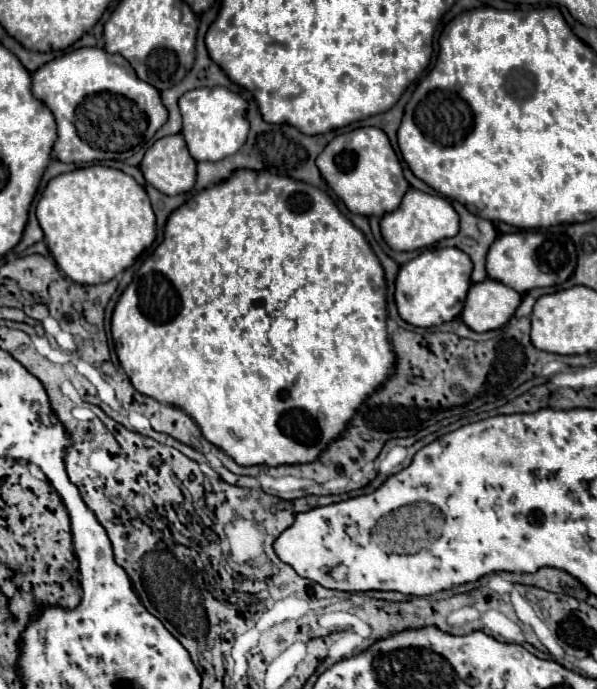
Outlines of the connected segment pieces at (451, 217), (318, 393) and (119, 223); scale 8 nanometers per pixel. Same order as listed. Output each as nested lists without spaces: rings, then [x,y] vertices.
[[[411,188],[399,210],[385,214],[381,218],[381,234],[385,238],[385,242],[393,248],[393,250],[419,250],[425,246],[431,246],[443,238],[451,238],[459,232],[459,214],[455,212],[455,208],[451,206],[451,202],[443,196],[433,196],[433,194],[425,194],[421,190]]]
[[[239,170],[225,182],[199,192],[193,202],[171,214],[165,226],[165,240],[141,264],[133,282],[121,294],[113,310],[111,332],[117,358],[135,390],[185,410],[195,420],[203,438],[231,456],[239,466],[309,464],[315,462],[325,448],[347,430],[349,420],[355,416],[365,398],[369,398],[395,374],[397,354],[387,334],[385,294],[387,282],[379,258],[371,250],[363,232],[341,214],[329,194],[293,178],[273,176],[269,172],[263,172],[261,178],[259,172]]]
[[[99,164],[55,176],[37,202],[37,220],[57,266],[77,284],[113,280],[133,266],[137,256],[157,238],[155,214],[145,188],[133,176]]]

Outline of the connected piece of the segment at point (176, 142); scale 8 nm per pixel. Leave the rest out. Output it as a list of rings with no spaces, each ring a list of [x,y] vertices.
[[[173,134],[167,138],[157,140],[143,156],[141,162],[141,172],[145,176],[145,180],[155,186],[159,192],[167,194],[167,196],[175,196],[175,194],[185,194],[195,186],[195,178],[197,178],[197,162],[191,158],[187,144],[183,140],[181,134]]]

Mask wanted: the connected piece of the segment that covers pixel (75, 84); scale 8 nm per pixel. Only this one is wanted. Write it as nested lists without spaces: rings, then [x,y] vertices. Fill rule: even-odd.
[[[77,48],[67,52],[37,72],[33,72],[33,94],[49,106],[57,122],[57,142],[53,154],[61,162],[85,164],[93,160],[119,160],[129,158],[139,148],[149,144],[155,132],[167,122],[167,108],[161,102],[159,90],[137,78],[131,64],[119,54],[107,54],[103,48]]]

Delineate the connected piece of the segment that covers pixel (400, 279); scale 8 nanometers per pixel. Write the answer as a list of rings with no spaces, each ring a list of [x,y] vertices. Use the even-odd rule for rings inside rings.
[[[429,248],[411,262],[403,264],[395,280],[395,304],[399,316],[421,328],[437,326],[461,314],[467,290],[471,286],[473,262],[459,248]]]

